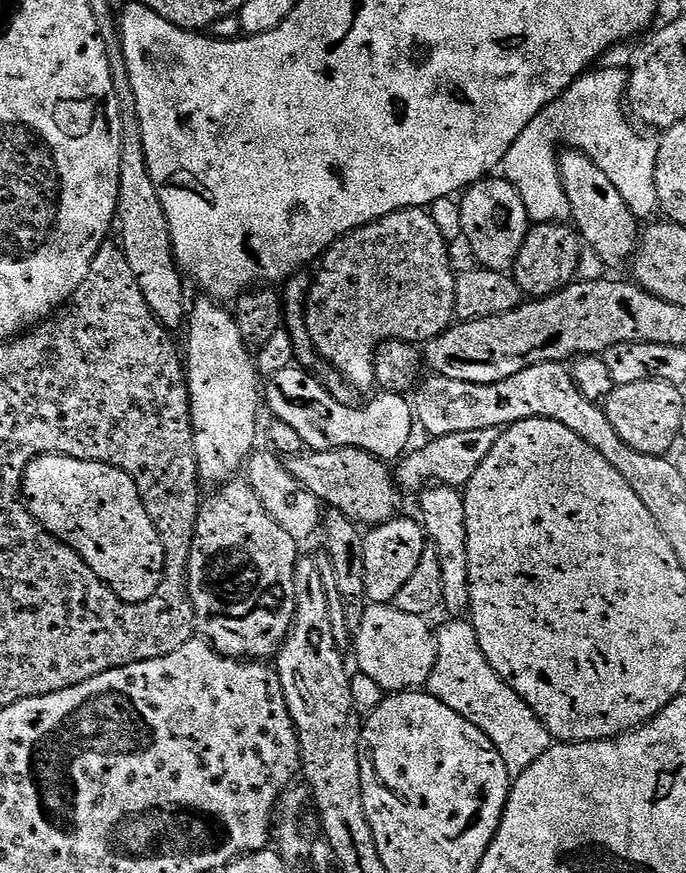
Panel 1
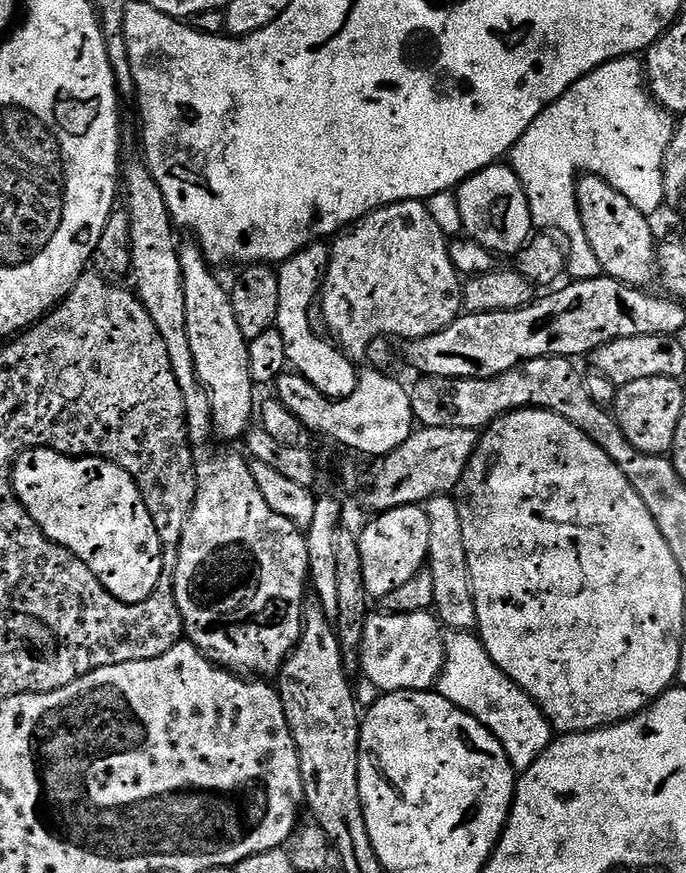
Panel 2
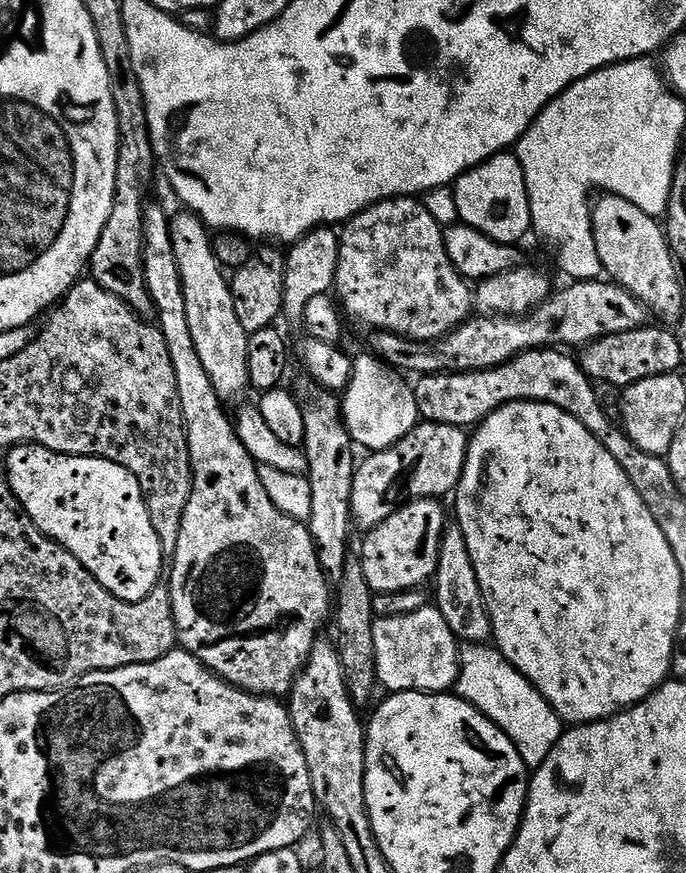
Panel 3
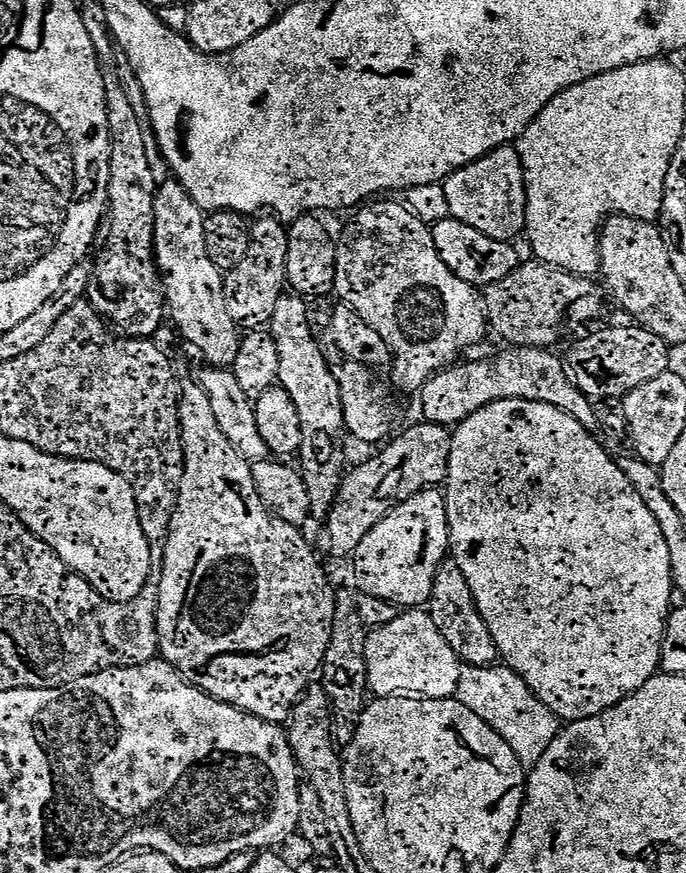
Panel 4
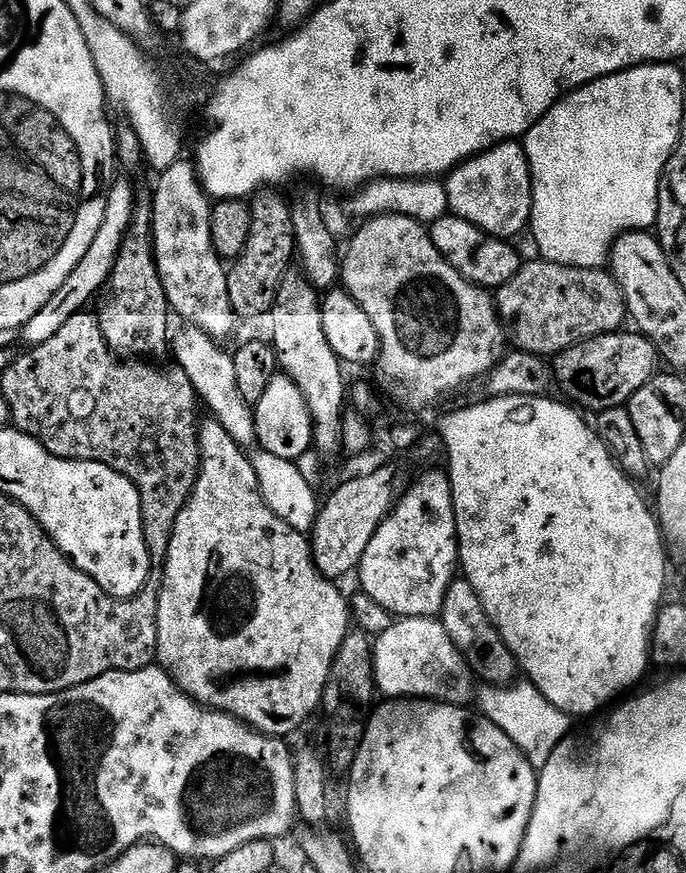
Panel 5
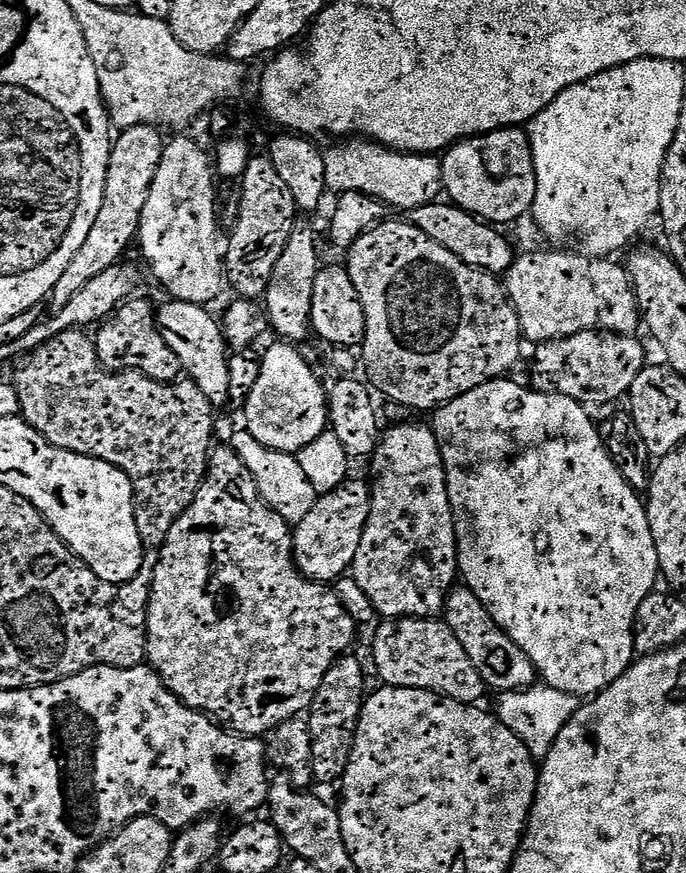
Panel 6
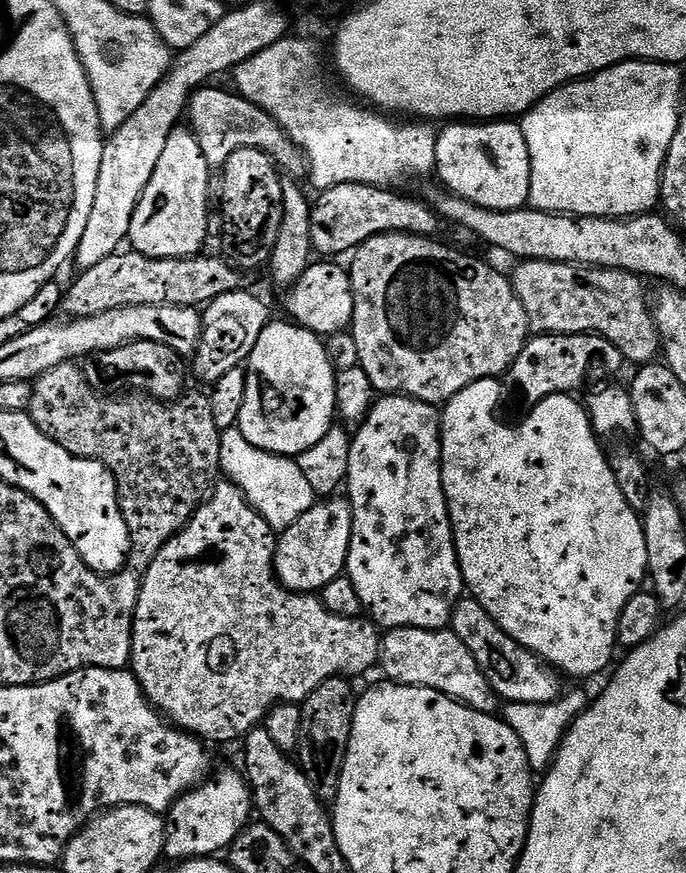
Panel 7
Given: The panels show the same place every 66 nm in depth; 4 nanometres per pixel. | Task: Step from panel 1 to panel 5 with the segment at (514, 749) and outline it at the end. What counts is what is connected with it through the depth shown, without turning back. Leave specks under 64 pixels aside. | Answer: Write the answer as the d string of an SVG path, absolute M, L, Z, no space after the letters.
M513 682L510 684L485 683L485 688L475 693L475 703L479 711L494 726L498 726L522 750L522 754L534 766L542 765L554 750L554 746L568 735L570 731L570 717L567 712L558 710L530 683Z

